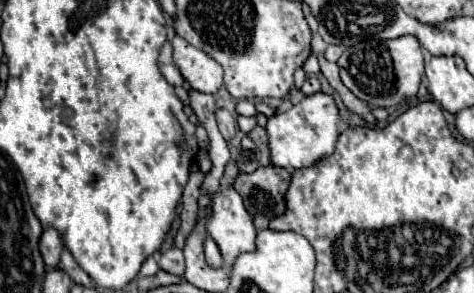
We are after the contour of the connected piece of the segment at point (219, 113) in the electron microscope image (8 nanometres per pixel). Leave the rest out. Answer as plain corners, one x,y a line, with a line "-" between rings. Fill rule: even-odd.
217,109
215,111
215,119
217,119
219,131
225,137
225,141
231,141
235,137
235,133
237,133
237,121
235,121
235,117
229,111
225,111
225,109

